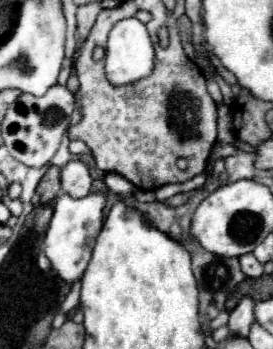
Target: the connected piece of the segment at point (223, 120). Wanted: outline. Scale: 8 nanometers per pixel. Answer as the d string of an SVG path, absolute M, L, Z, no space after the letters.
M226 104L218 106L218 140L220 142L234 142L232 116L230 116L230 108Z

